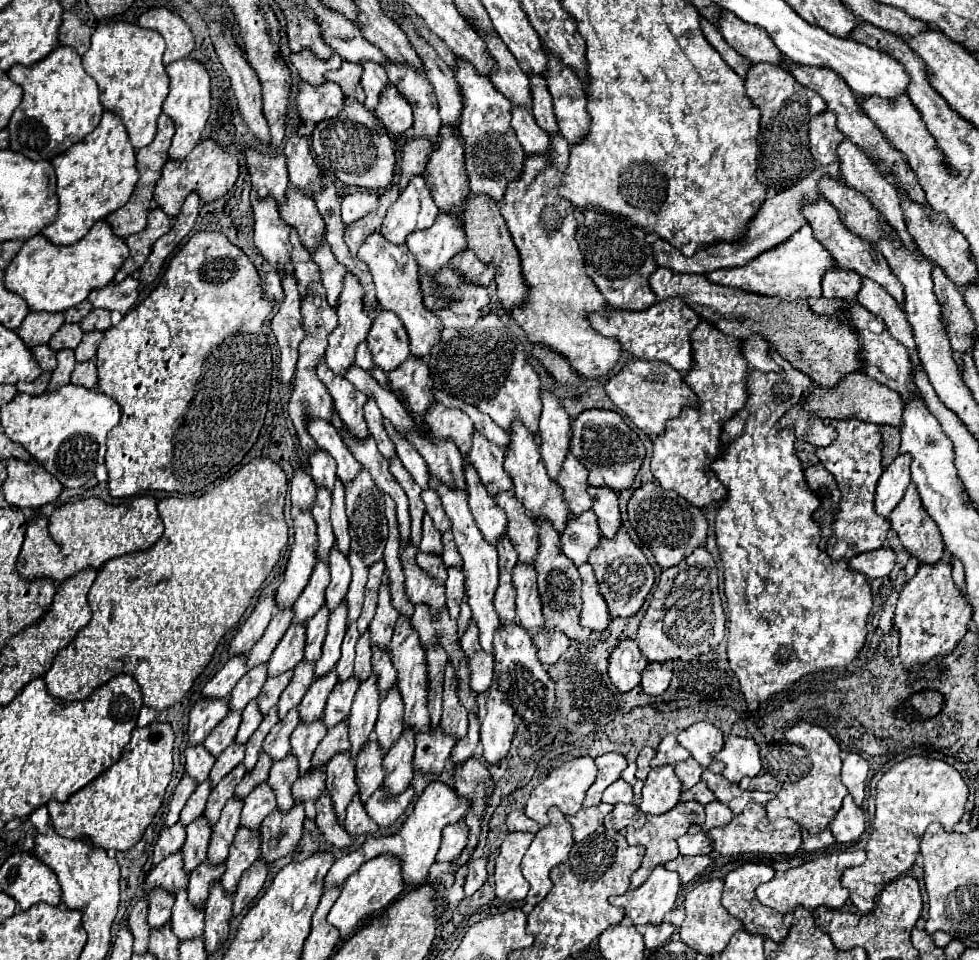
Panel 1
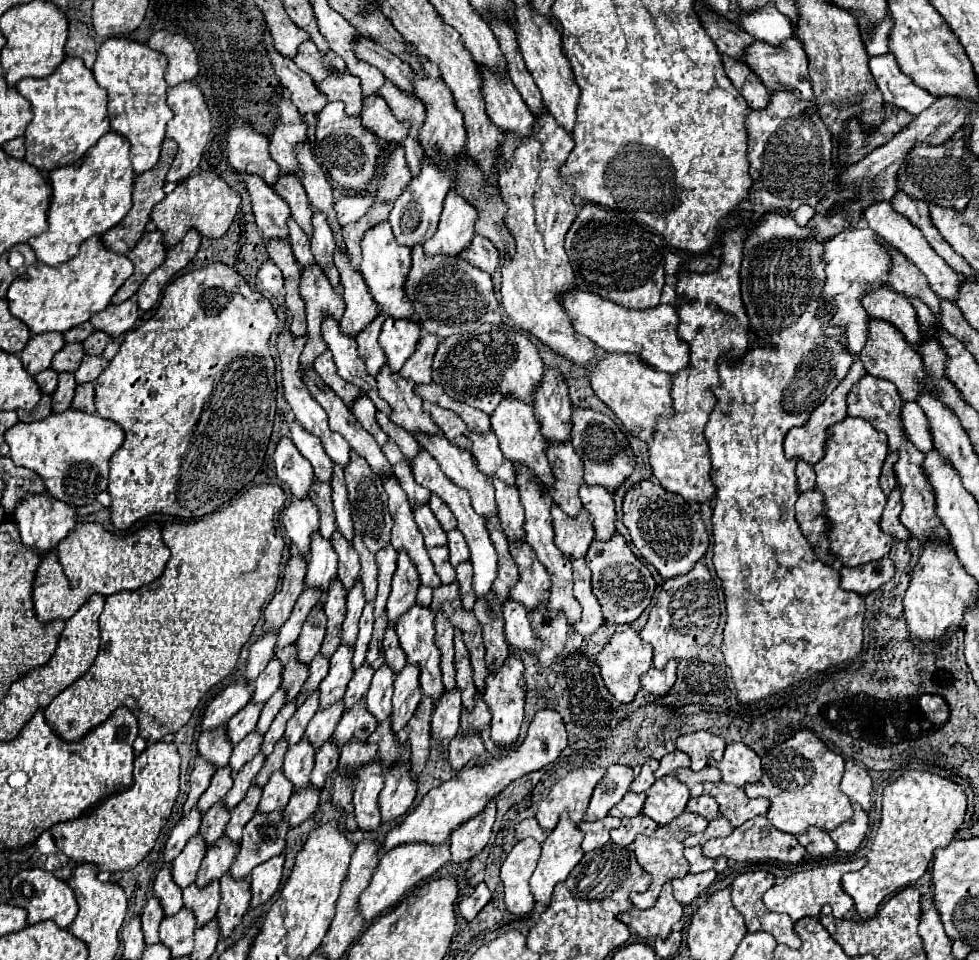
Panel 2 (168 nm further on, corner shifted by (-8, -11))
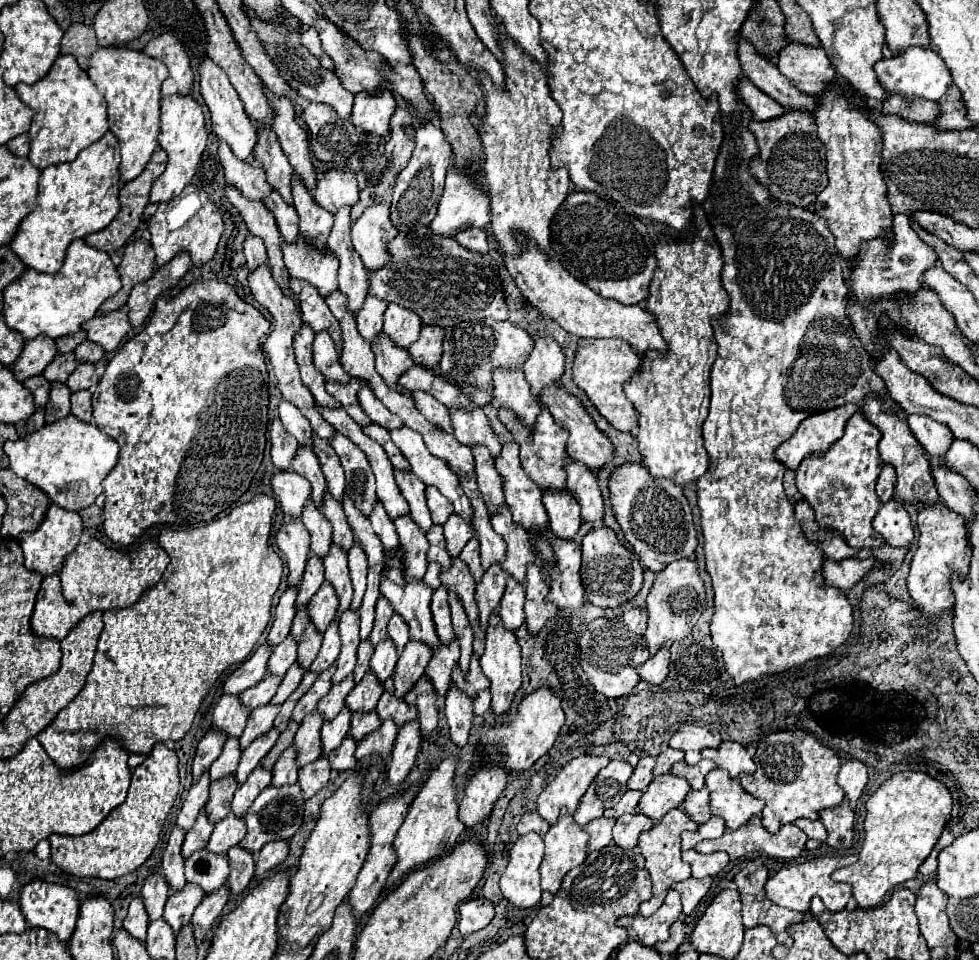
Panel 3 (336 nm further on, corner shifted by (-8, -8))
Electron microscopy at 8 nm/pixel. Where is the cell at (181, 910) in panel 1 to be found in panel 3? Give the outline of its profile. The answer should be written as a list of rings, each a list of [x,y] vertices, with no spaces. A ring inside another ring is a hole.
[[[199,849],[185,859],[187,883],[195,883],[205,893],[217,891],[229,877],[229,857]]]

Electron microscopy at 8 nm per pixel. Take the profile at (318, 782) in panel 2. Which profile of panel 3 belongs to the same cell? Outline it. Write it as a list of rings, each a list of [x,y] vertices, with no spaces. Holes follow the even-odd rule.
[[[343,707],[335,719],[331,719],[323,725],[323,729],[321,729],[323,755],[329,755],[333,749],[337,749],[341,745],[343,737],[349,731],[349,723],[351,723],[351,713],[347,711],[347,707]]]

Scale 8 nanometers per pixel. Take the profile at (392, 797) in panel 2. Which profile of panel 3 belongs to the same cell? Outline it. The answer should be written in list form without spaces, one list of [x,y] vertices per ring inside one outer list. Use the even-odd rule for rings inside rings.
[[[417,719],[407,721],[399,729],[397,739],[395,739],[395,747],[393,747],[393,753],[391,753],[391,761],[389,761],[389,767],[387,767],[391,785],[399,785],[407,777],[407,773],[411,771],[411,767],[415,763],[421,741],[423,739],[421,739],[421,729],[419,729]]]

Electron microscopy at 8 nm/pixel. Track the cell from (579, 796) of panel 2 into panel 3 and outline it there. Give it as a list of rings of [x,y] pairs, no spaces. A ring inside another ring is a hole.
[[[579,755],[571,759],[537,797],[539,815],[553,825],[557,823],[559,811],[563,807],[567,809],[567,813],[573,813],[589,783],[607,763],[609,757],[605,755]]]

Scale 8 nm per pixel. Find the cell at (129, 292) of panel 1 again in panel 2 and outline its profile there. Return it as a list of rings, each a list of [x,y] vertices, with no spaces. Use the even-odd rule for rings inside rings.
[[[129,298],[123,304],[117,304],[117,306],[109,304],[105,310],[93,314],[91,324],[97,330],[107,330],[109,336],[117,338],[117,336],[123,336],[125,332],[129,332],[135,326],[137,318],[139,318],[137,300]]]

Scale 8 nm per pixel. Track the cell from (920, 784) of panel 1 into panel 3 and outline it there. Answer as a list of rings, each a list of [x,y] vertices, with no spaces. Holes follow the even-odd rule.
[[[903,771],[887,779],[867,801],[865,815],[865,841],[859,861],[851,867],[833,871],[833,881],[843,881],[853,887],[853,897],[861,909],[881,905],[887,891],[917,875],[919,865],[927,859],[945,827],[951,813],[949,789],[919,771]]]

